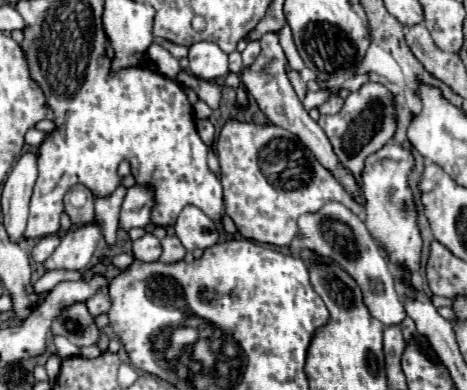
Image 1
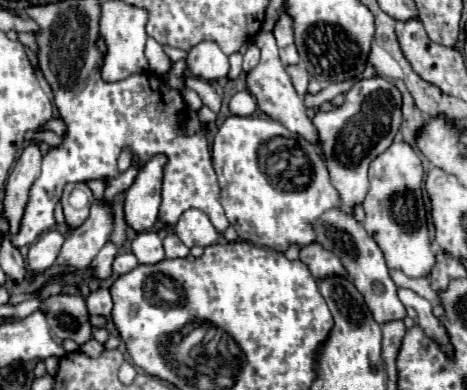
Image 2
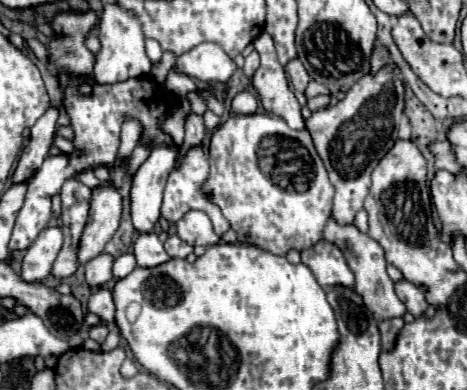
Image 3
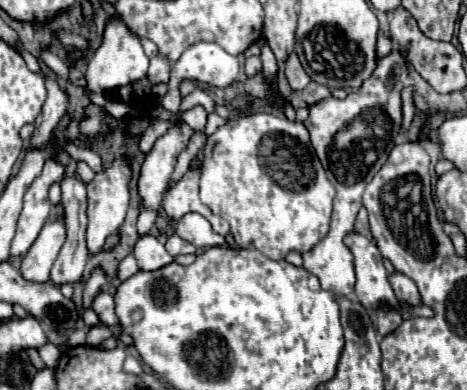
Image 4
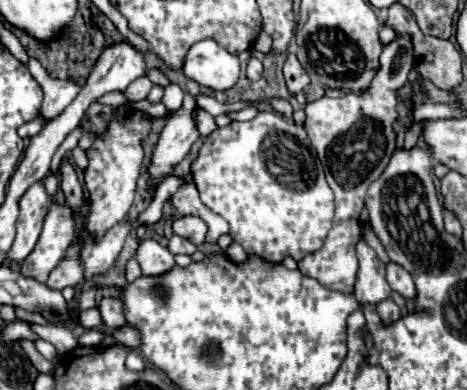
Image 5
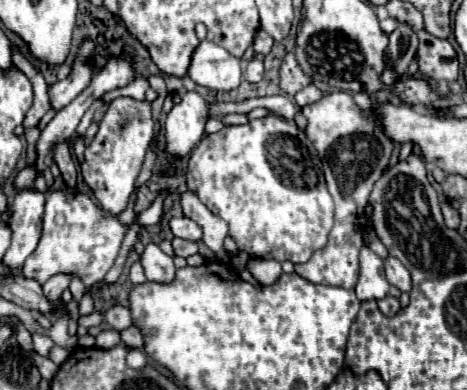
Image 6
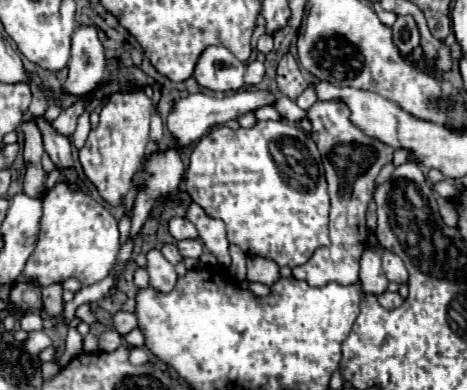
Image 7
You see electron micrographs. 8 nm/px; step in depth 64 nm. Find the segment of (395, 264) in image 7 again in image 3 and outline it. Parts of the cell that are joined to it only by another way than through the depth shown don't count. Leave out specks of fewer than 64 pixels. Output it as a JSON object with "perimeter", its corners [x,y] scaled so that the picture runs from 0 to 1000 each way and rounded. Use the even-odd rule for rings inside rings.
{"perimeter":[[[861,718],[861,723],[848,723],[848,754],[852,764],[865,774],[869,795],[887,810],[887,815],[908,815],[912,805],[912,790],[921,785],[908,764],[908,754],[874,718]]]}

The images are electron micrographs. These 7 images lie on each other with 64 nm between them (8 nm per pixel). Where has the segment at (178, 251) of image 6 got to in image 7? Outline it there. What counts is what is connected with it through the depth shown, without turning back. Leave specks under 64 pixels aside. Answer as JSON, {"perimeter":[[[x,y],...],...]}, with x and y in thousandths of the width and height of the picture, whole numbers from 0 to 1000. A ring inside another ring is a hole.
{"perimeter":[[[381,615],[377,631],[381,631],[381,646],[390,651],[390,662],[398,662],[398,656],[428,662],[428,651],[433,651],[433,621],[428,615]]]}

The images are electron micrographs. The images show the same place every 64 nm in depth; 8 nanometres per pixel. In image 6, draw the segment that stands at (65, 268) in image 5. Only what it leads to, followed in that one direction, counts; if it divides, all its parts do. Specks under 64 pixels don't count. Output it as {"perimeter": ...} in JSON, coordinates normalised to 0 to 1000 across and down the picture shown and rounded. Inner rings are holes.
{"perimeter":[[[120,703],[111,708],[90,738],[94,738],[94,754],[107,764],[107,769],[120,769],[133,759],[133,749],[150,733],[150,723],[158,718],[158,703]]]}

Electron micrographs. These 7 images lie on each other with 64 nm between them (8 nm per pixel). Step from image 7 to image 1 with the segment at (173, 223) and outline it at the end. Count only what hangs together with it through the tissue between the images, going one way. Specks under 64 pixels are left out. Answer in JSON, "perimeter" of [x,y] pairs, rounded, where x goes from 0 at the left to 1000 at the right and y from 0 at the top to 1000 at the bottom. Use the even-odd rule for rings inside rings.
{"perimeter":[[[403,528],[385,544],[377,574],[373,574],[377,605],[385,610],[385,621],[394,626],[398,641],[415,641],[415,636],[450,636],[467,621],[467,585],[463,574],[420,528]]]}

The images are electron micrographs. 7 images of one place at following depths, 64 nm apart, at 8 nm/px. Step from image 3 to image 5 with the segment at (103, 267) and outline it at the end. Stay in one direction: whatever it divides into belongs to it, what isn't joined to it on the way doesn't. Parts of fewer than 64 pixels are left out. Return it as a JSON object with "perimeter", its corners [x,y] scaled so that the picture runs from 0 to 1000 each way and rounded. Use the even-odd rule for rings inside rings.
{"perimeter":[[[188,738],[176,749],[171,759],[171,795],[188,795],[188,790],[201,790],[206,785],[206,738]]]}

